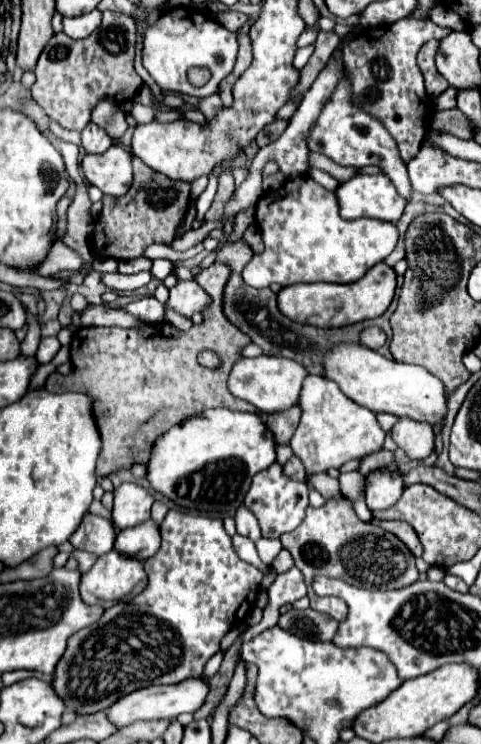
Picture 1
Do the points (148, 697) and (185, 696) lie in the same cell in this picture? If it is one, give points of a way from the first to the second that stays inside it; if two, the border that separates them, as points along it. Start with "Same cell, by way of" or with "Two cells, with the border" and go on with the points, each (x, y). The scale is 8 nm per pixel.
Same cell, by way of (167, 698)

